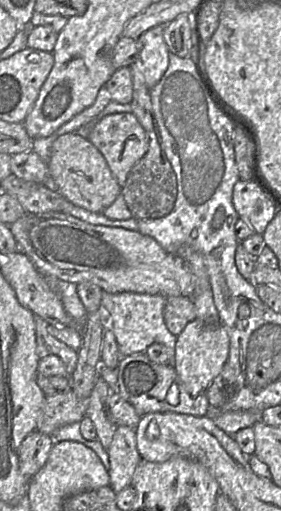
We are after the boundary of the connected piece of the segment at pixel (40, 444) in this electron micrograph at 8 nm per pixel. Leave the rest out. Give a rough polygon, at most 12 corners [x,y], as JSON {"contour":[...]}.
{"contour":[[34,431],[18,450],[19,470],[31,479],[46,464],[52,436]]}

